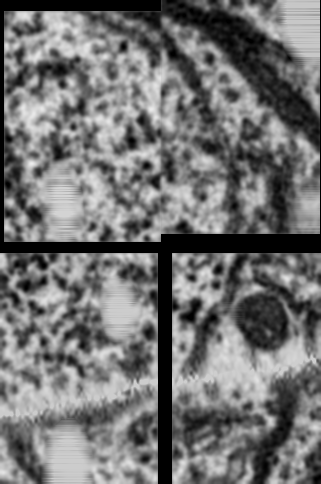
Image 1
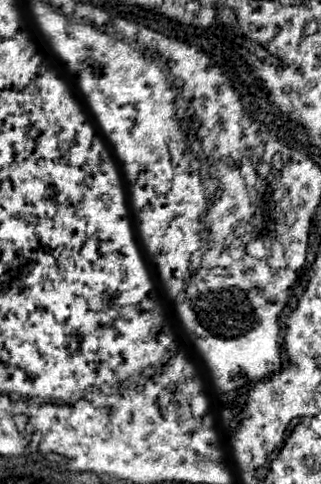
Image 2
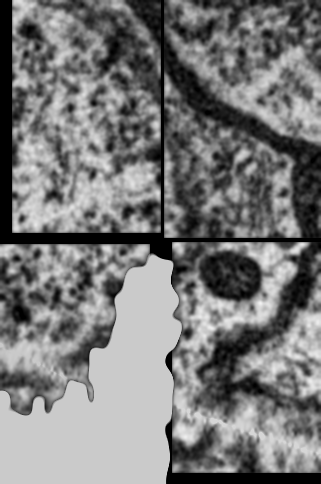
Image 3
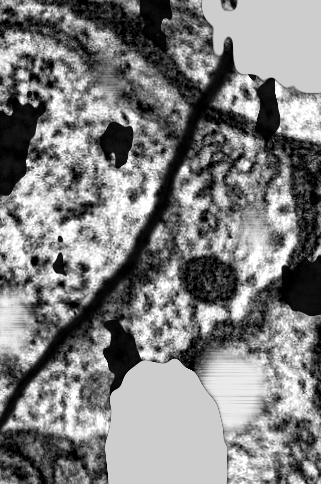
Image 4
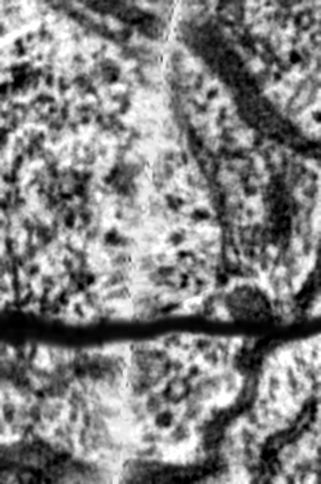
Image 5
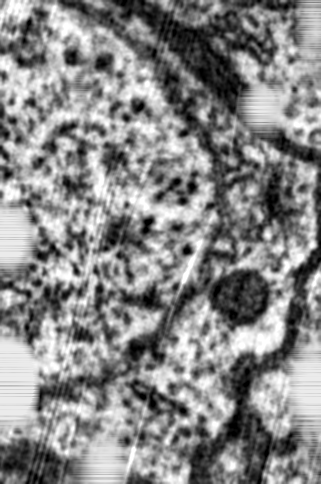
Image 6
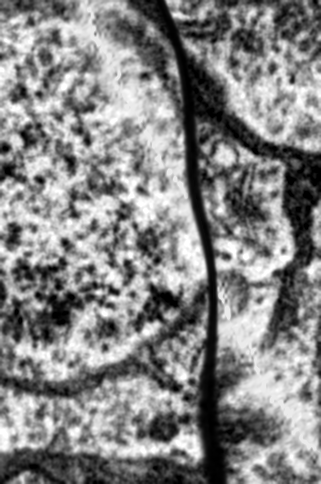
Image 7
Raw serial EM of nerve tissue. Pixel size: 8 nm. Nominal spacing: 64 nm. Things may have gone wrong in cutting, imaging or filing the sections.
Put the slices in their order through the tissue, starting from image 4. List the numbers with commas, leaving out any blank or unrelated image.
4, 3, 7, 6, 5, 2, 1

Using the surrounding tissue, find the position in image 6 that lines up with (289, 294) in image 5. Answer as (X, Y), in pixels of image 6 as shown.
(291, 271)

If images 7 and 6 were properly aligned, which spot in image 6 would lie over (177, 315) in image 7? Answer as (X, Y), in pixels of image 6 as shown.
(146, 317)

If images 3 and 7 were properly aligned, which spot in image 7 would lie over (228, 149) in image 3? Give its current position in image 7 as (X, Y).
(205, 155)

